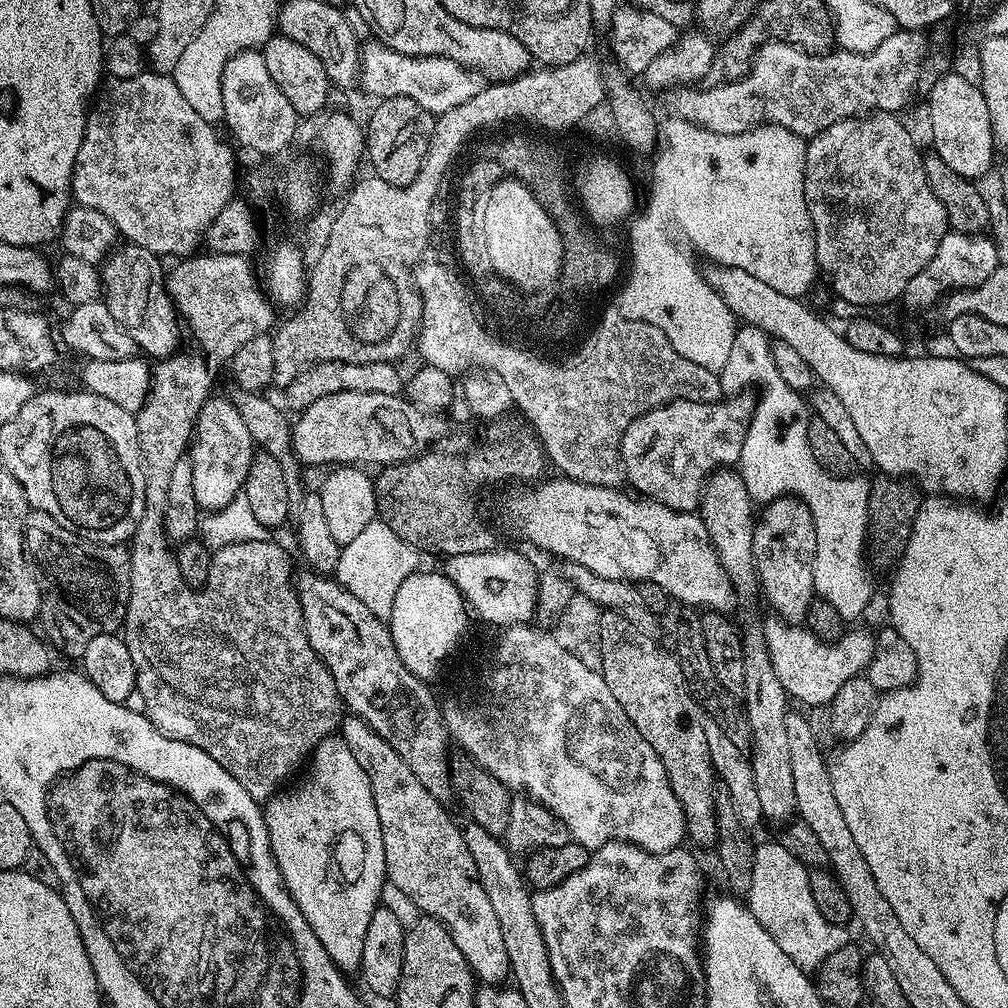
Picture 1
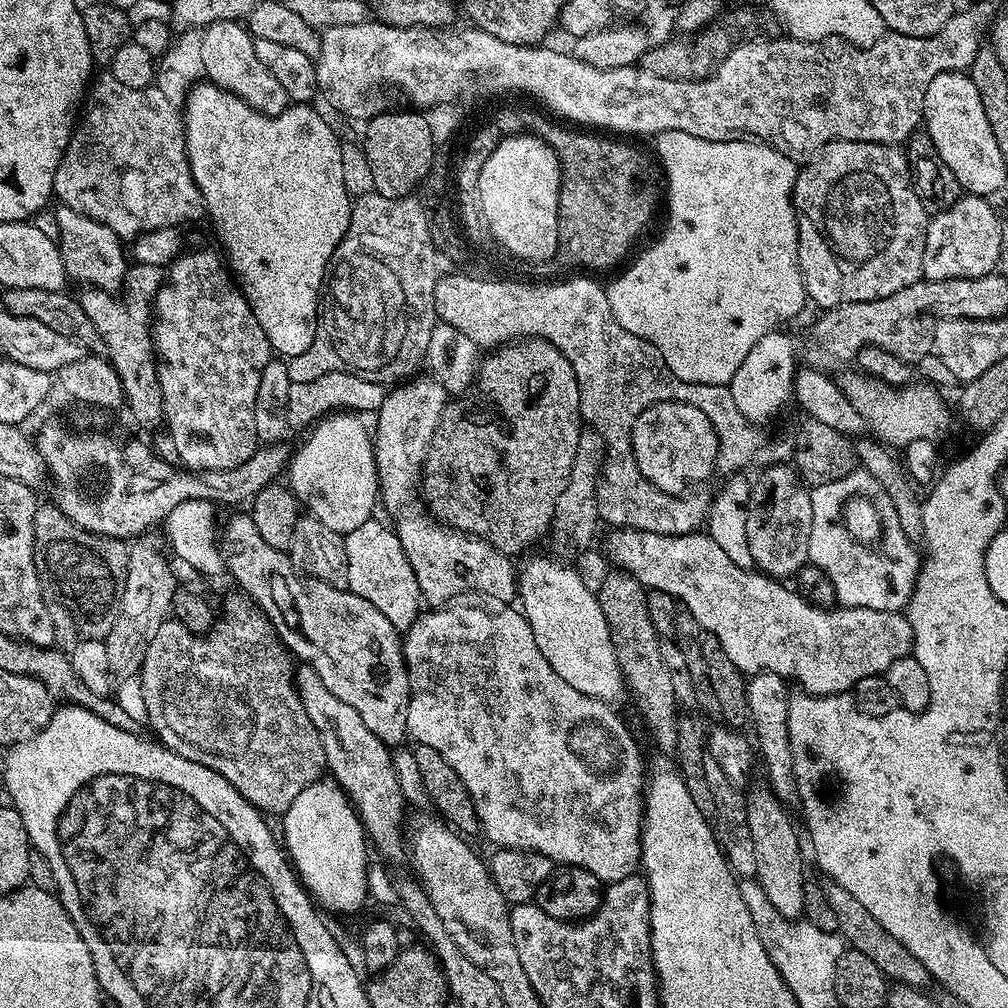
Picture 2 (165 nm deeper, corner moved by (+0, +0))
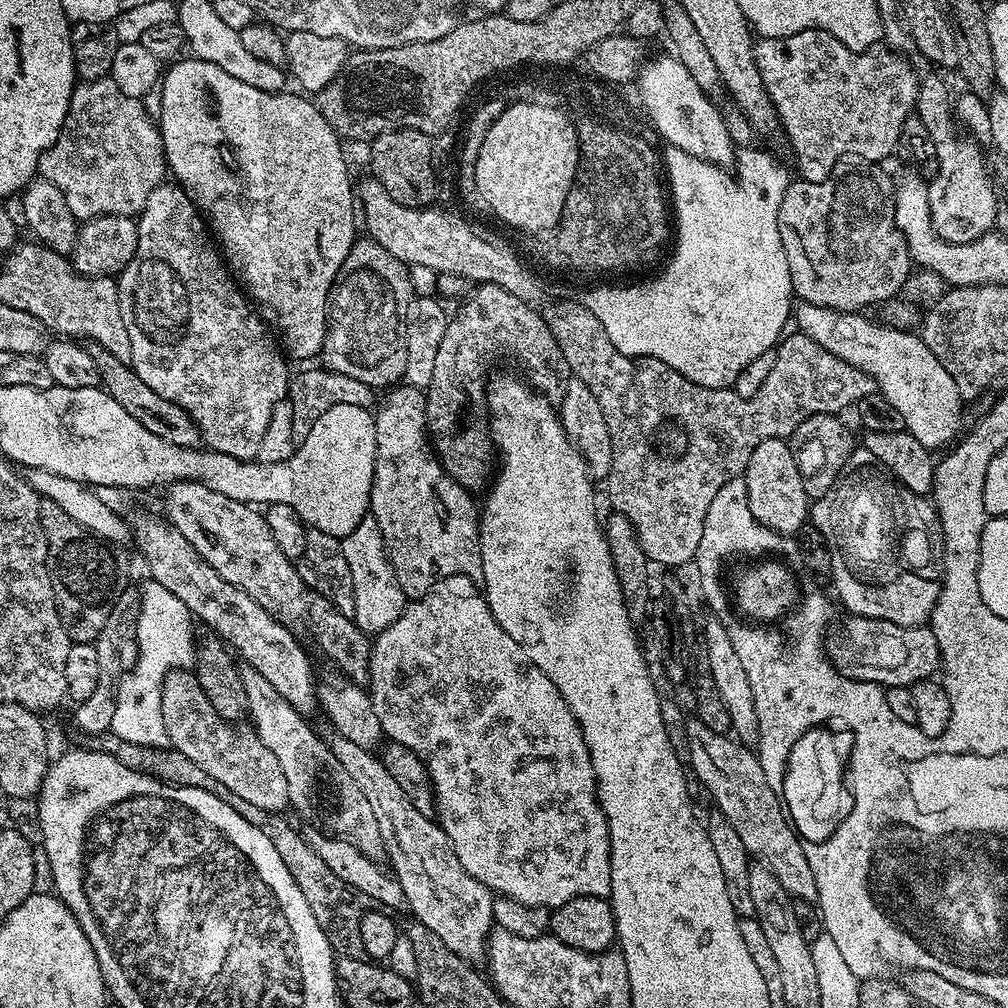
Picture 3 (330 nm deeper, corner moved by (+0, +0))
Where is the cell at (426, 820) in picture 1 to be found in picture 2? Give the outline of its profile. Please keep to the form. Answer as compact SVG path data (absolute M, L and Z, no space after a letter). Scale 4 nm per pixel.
M304 666L295 673L296 688L300 691L302 706L313 726L322 738L326 750L327 771L331 779L347 792L351 803L360 814L365 831L373 845L378 844L381 852L396 860L406 852L406 836L400 833L400 823L404 820L406 801L404 792L398 782L398 774L394 774L392 752L389 745L383 744L362 722L358 710L354 706L346 706L342 698L334 698L326 686L322 686L322 678L311 666Z

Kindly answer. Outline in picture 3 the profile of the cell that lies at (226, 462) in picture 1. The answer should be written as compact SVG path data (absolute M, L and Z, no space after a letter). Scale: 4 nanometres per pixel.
M175 182L159 184L150 194L146 206L140 211L136 226L138 234L137 249L134 251L134 256L129 264L121 270L116 280L122 318L126 322L126 330L130 334L131 366L138 374L138 378L142 378L142 382L146 382L146 386L150 386L150 390L154 390L154 394L162 394L162 398L182 406L182 410L198 426L201 441L211 451L230 454L239 460L251 461L258 450L262 434L266 432L273 403L285 399L290 392L290 371L288 372L287 366L284 365L285 357L282 355L281 349L274 343L273 337L270 335L259 311L253 307L249 297L241 291L237 281L230 275L221 253L210 235L210 228L205 217L201 215L196 205L192 203L192 199L184 193L179 184Z

